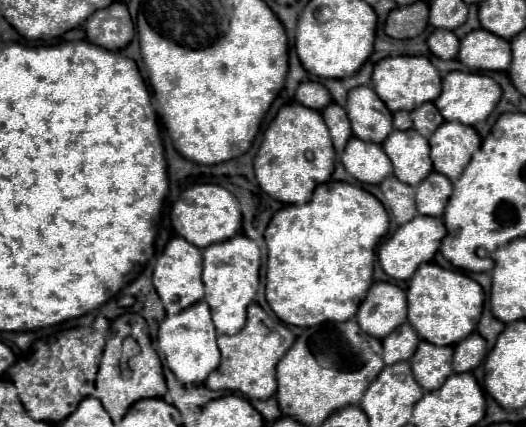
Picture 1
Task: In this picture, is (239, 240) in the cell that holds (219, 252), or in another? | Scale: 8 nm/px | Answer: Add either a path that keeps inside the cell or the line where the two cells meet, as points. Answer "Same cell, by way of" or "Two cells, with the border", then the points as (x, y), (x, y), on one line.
Same cell, by way of (230, 250)

